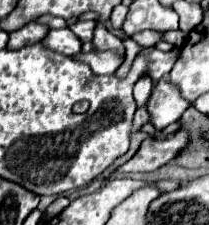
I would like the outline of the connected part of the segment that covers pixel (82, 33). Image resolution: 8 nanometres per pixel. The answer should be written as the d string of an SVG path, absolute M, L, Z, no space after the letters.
M81 21L81 23L71 23L71 25L69 25L69 29L71 29L83 43L87 43L87 41L93 37L93 27L95 27L93 21Z

